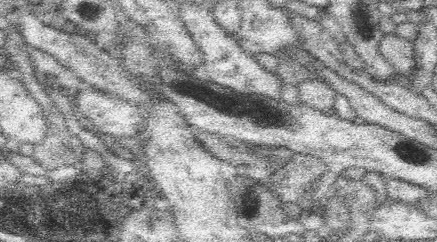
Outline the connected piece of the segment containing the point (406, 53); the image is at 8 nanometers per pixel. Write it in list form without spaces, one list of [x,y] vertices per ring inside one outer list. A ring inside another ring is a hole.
[[[395,31],[385,33],[379,46],[380,54],[392,67],[395,75],[413,74],[416,68],[413,45],[408,38],[400,38]]]

